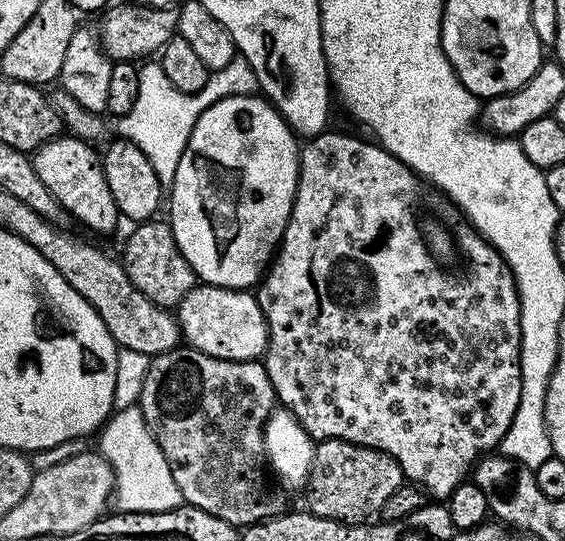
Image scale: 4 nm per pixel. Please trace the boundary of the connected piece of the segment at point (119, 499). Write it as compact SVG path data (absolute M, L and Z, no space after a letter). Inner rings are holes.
M138 405L118 409L104 424L99 434L100 455L111 464L115 474L115 504L122 513L159 513L184 503L181 490L173 479L169 464L153 438Z

